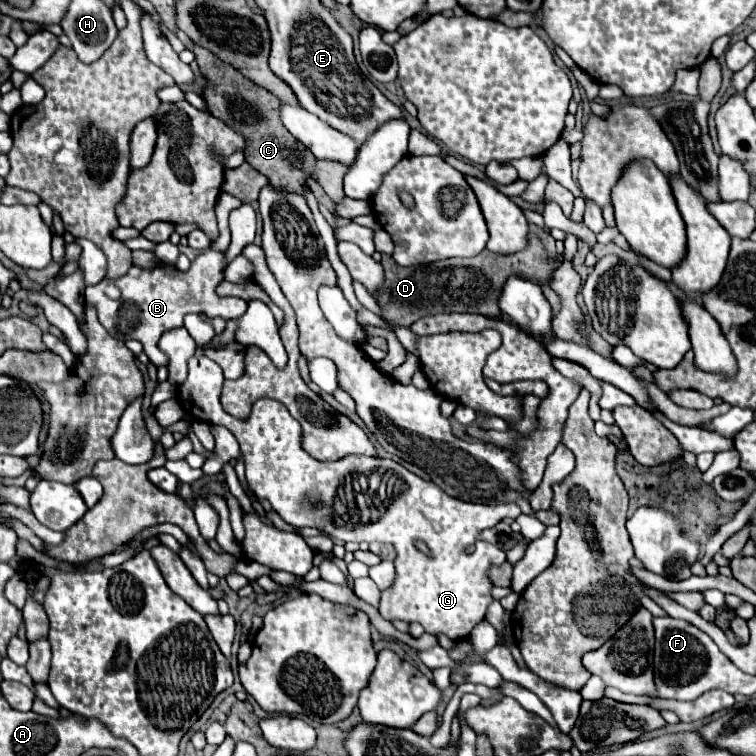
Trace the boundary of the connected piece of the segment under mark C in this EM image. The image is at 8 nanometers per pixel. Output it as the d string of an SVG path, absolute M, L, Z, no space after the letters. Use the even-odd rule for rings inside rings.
M194 44L192 52L196 56L200 72L204 74L208 82L202 94L202 98L206 100L208 112L224 120L230 128L234 128L248 140L246 162L252 164L264 176L268 176L274 188L302 194L304 178L310 176L310 172L314 170L316 158L280 122L280 100L268 90L264 90L262 86L256 86L250 78L240 74L240 70L236 70L234 66L224 64L218 56L212 56L206 48L200 48Z

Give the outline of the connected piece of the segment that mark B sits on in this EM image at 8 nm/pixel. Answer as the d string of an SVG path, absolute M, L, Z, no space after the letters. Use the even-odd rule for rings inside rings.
M206 250L198 258L192 260L192 266L188 272L178 272L174 266L166 268L152 268L144 270L138 266L132 266L128 274L116 278L116 280L102 280L96 286L88 286L86 294L92 292L92 304L98 310L100 324L110 332L110 336L118 340L138 340L144 346L144 352L148 354L150 362L156 366L168 366L168 356L158 348L158 340L164 332L182 328L182 320L188 312L204 314L208 318L222 318L222 320L234 320L242 316L248 308L248 302L242 298L230 298L230 296L218 296L216 288L224 280L224 268L228 262L220 252ZM106 288L118 288L120 300L112 300L106 294Z

